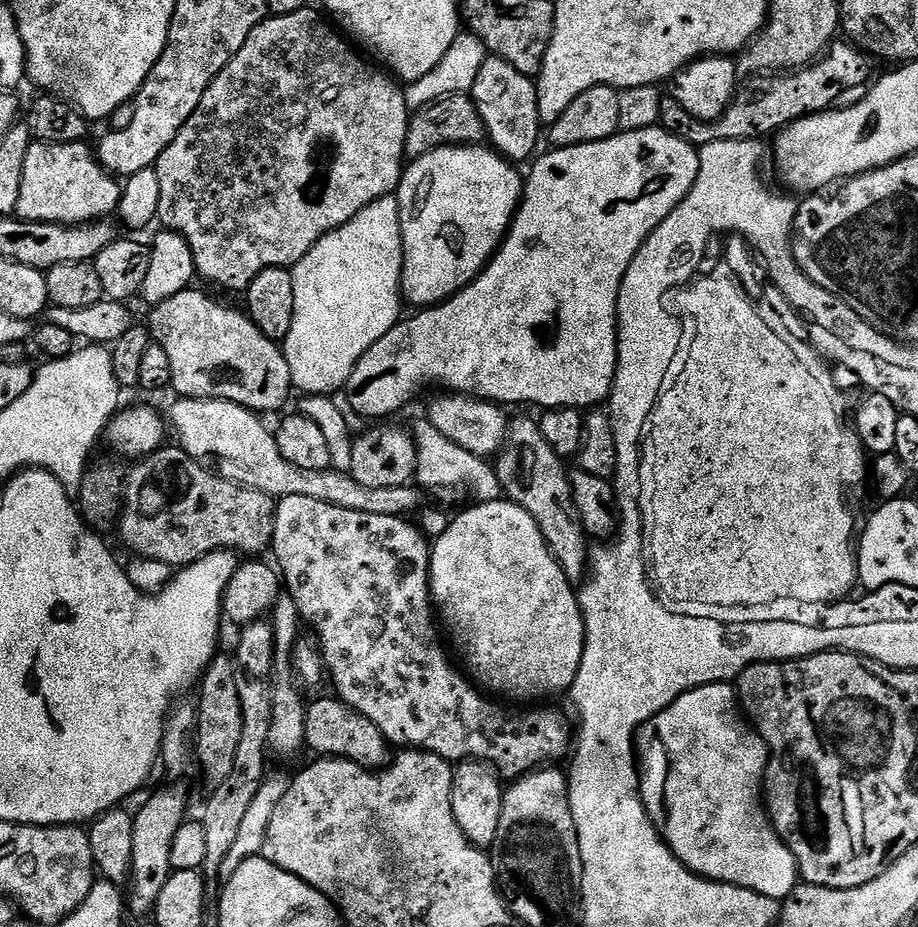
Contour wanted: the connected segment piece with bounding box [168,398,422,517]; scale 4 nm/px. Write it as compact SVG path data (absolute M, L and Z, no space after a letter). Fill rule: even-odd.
M177 399L168 413L168 422L178 438L177 443L189 459L201 463L217 475L245 488L256 489L273 498L308 497L342 509L387 517L407 517L422 498L413 485L374 489L363 486L351 473L336 469L326 471L302 470L282 458L273 431L264 426L257 413L228 400Z

